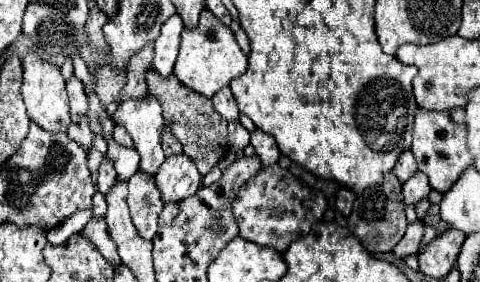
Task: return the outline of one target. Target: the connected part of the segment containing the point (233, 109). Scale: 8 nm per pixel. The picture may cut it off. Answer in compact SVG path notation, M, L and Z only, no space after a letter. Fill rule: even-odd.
M223 87L217 95L213 95L211 101L213 101L213 107L217 109L217 113L223 115L227 121L239 121L239 109L237 109L237 103L233 101L229 87Z

